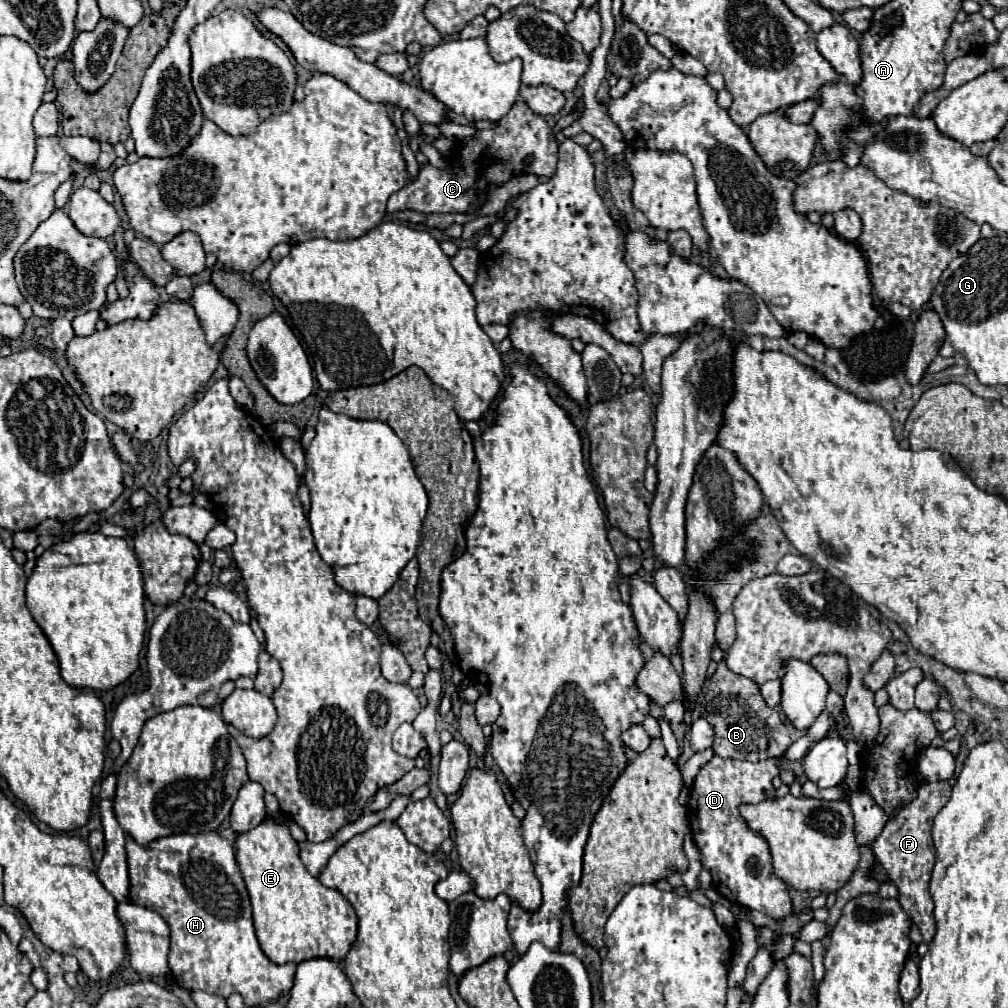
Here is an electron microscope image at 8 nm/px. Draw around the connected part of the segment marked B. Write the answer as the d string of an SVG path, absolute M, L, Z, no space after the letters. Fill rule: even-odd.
M724 660L718 662L714 676L706 682L698 706L700 706L700 716L708 720L708 724L714 728L712 750L720 758L760 762L762 746L764 746L764 760L772 756L782 756L790 746L790 736L784 722L780 720L776 710L770 710L766 706L758 684L728 670Z

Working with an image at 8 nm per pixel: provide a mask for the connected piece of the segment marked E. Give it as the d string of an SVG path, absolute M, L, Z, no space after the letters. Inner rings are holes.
M262 820L254 830L236 836L236 852L250 894L254 928L262 952L280 966L312 958L344 962L358 934L358 916L338 890L322 886L304 868L298 858L298 844L288 828L272 820Z

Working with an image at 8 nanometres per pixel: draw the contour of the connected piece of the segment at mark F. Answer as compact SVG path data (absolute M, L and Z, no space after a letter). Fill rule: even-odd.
M956 778L932 782L932 784L920 784L916 790L916 798L912 802L908 802L884 826L884 832L878 836L878 840L872 846L876 860L882 864L882 868L890 876L890 880L898 886L898 892L900 892L898 900L902 904L902 908L910 914L912 922L920 928L926 944L932 942L934 932L936 932L934 916L932 916L934 904L932 904L932 896L928 890L930 874L932 874L932 868L936 864L936 852L932 848L930 828L932 828L932 820L938 814L938 810L948 802L954 784L956 784Z

